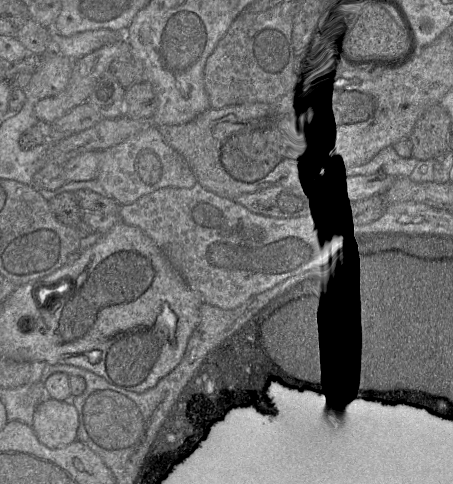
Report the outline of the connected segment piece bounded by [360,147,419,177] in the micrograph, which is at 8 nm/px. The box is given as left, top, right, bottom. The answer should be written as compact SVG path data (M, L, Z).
M387 147L360 168L360 175L382 171L396 177L409 177L418 163L417 159L401 157L395 149Z

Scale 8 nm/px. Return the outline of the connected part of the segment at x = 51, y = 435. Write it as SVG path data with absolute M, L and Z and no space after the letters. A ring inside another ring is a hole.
M45 397L35 406L32 428L49 448L66 446L77 439L78 412L71 401Z

